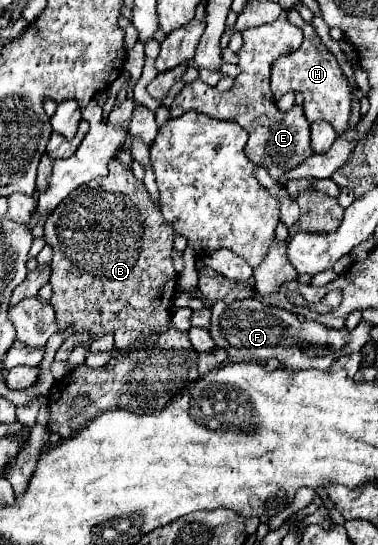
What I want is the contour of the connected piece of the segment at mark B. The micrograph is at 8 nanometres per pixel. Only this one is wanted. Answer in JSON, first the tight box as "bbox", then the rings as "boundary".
{"bbox":[45,161,177,353],"boundary":[[[119,161],[109,163],[107,177],[75,189],[75,193],[71,193],[71,197],[67,197],[67,201],[63,201],[63,205],[59,205],[45,221],[45,241],[53,247],[53,273],[49,281],[53,289],[51,305],[55,307],[61,331],[75,327],[75,331],[91,333],[95,339],[113,333],[117,351],[125,353],[127,349],[135,349],[139,339],[153,339],[159,331],[165,331],[171,323],[177,287],[177,273],[171,261],[173,235],[175,231],[163,219],[161,209],[151,203],[143,183]]]}

